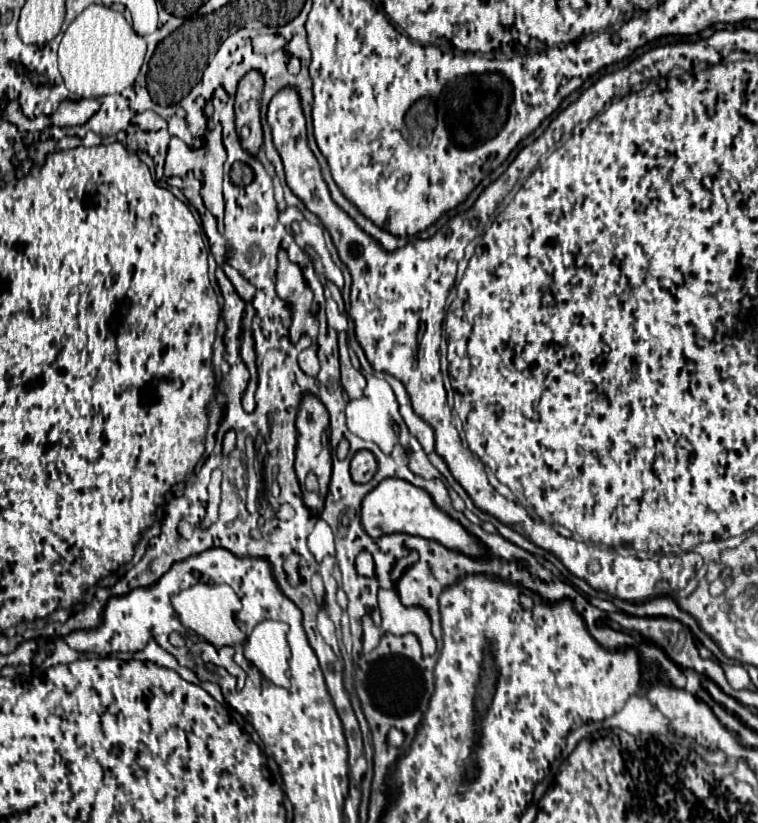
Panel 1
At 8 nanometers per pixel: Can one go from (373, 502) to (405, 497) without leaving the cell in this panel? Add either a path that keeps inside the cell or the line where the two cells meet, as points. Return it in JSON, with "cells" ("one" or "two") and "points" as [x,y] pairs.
{"cells":"one","points":[[389,501]]}

